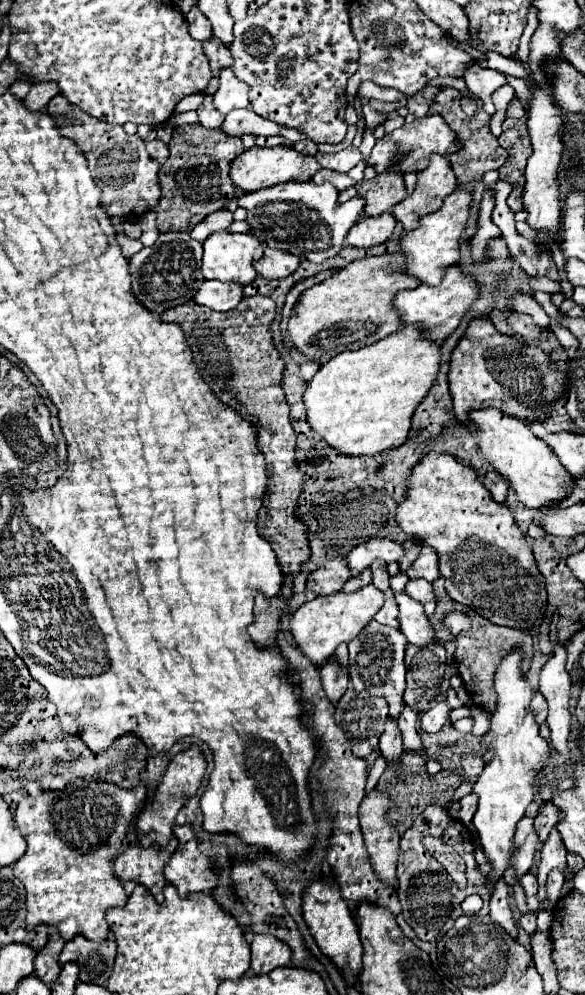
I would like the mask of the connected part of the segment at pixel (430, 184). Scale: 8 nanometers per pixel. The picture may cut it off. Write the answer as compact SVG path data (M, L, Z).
M431 156L429 166L419 174L415 190L401 204L393 206L391 214L405 230L415 230L419 218L441 208L443 198L457 188L457 178L445 156Z

